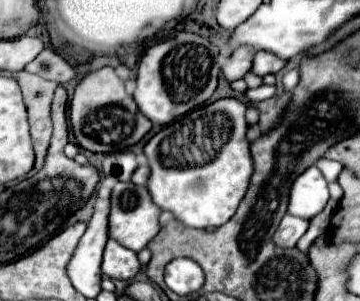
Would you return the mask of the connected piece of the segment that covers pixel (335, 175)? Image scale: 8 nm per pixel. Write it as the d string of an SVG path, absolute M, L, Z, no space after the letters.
M319 159L315 165L319 167L319 171L323 173L323 177L329 183L335 183L339 179L339 173L343 171L343 165L341 163L335 163L335 161L329 161L329 159Z

